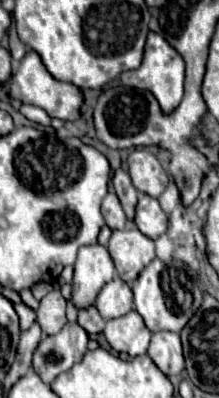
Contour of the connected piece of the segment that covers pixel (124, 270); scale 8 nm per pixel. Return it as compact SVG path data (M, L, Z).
M138 228L114 230L108 242L108 250L114 258L118 276L128 284L132 284L136 276L156 258L154 242Z

